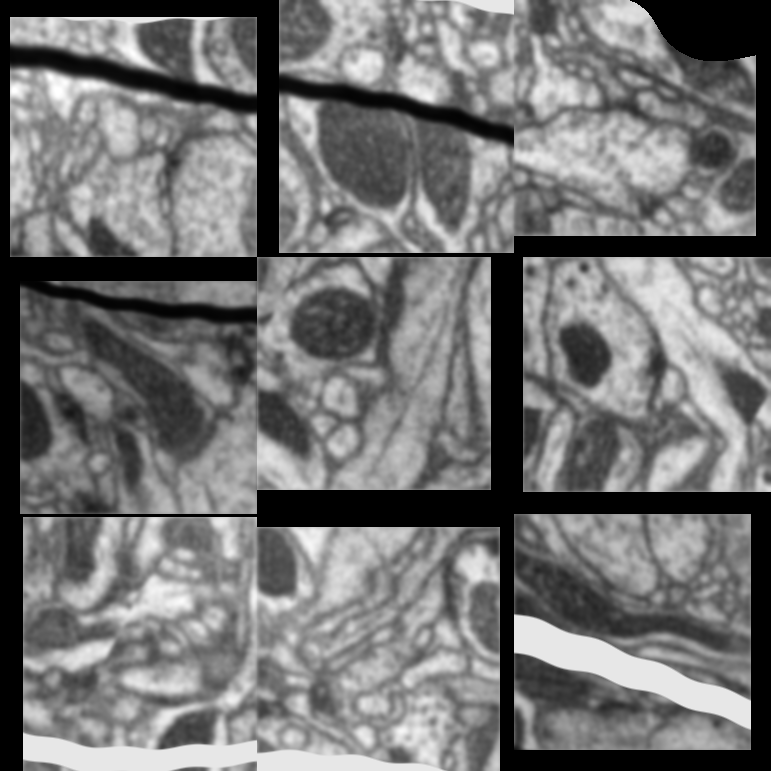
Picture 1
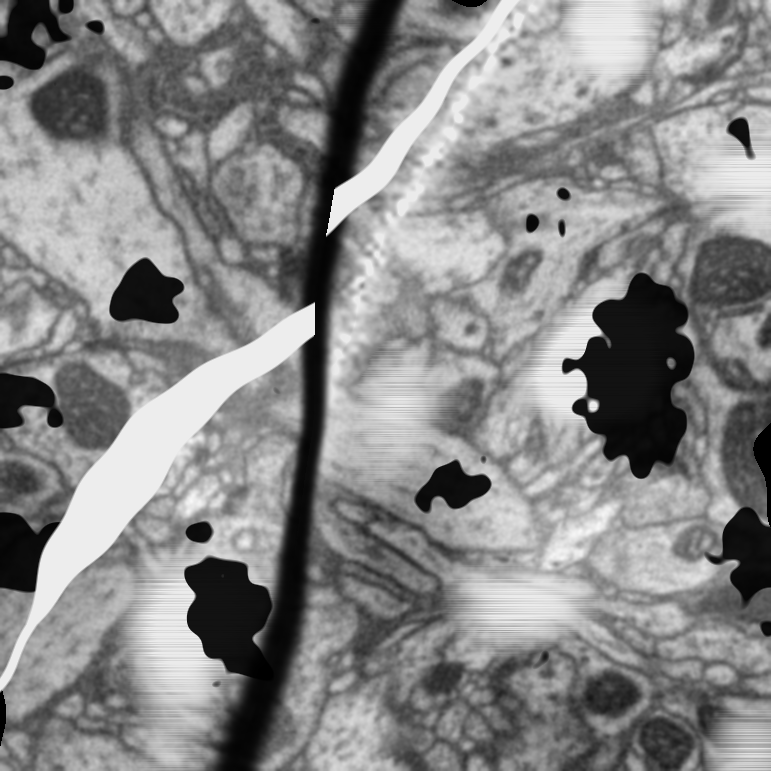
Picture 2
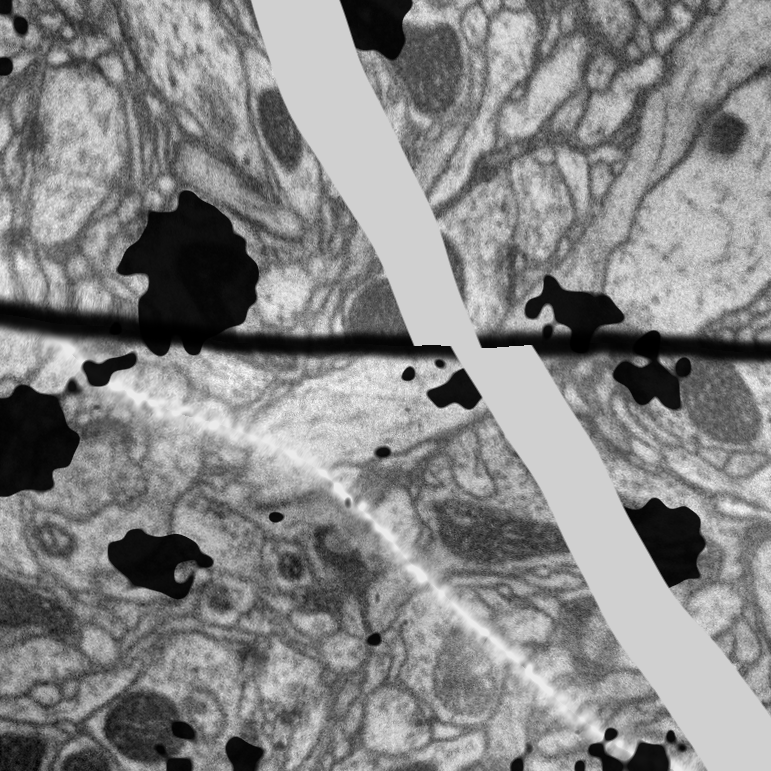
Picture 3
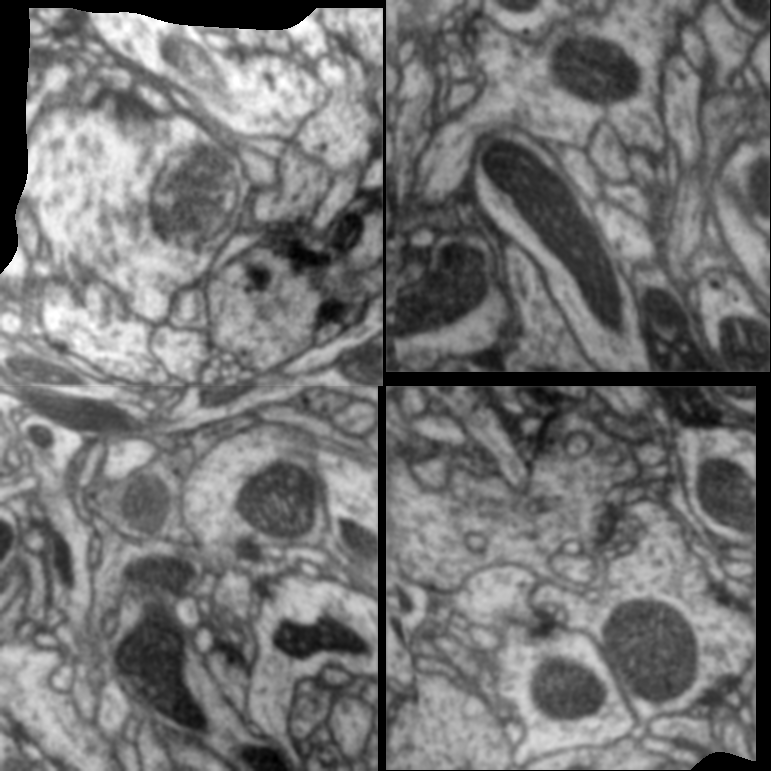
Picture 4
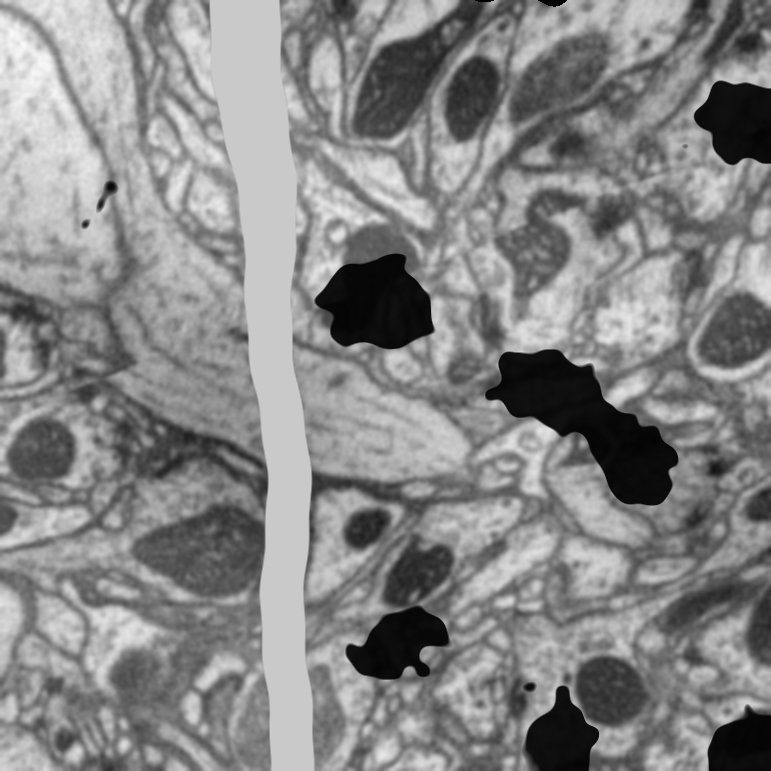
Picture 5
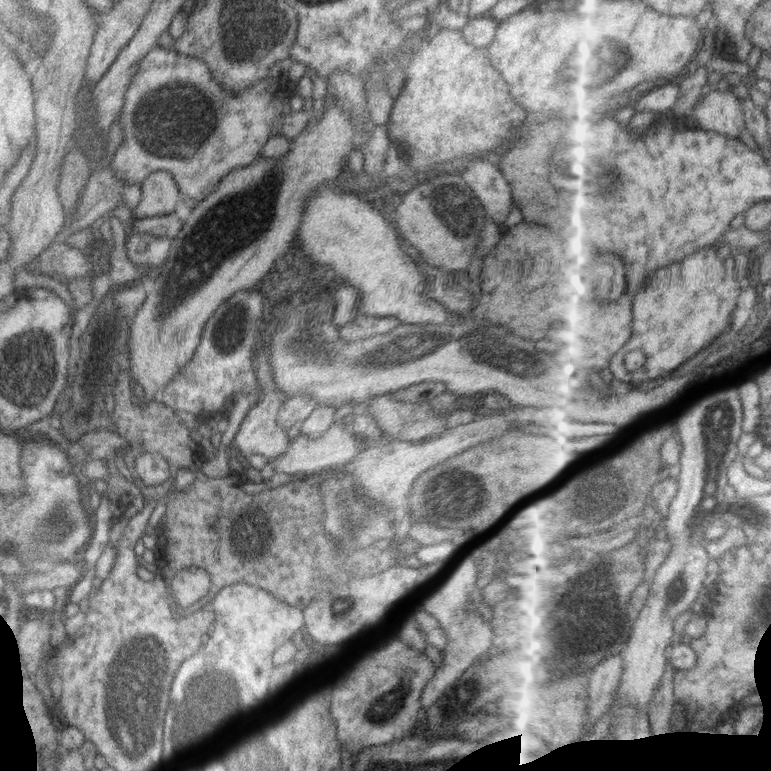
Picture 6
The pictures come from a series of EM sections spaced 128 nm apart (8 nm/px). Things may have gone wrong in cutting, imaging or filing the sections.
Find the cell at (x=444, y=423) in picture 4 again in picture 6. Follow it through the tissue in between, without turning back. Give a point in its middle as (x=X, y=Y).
(x=334, y=449)

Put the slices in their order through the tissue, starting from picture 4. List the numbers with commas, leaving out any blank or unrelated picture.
4, 6, 1, 5, 3, 2

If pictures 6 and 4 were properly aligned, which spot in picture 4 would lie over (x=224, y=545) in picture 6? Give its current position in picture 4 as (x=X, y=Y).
(x=523, y=527)

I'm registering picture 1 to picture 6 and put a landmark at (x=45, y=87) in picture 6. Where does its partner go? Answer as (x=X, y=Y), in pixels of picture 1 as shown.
(x=464, y=288)

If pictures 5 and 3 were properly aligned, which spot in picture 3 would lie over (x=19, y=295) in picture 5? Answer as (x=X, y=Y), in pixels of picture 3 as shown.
(x=734, y=303)

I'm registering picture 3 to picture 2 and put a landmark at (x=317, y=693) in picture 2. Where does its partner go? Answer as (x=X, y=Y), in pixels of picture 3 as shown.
(x=412, y=654)

